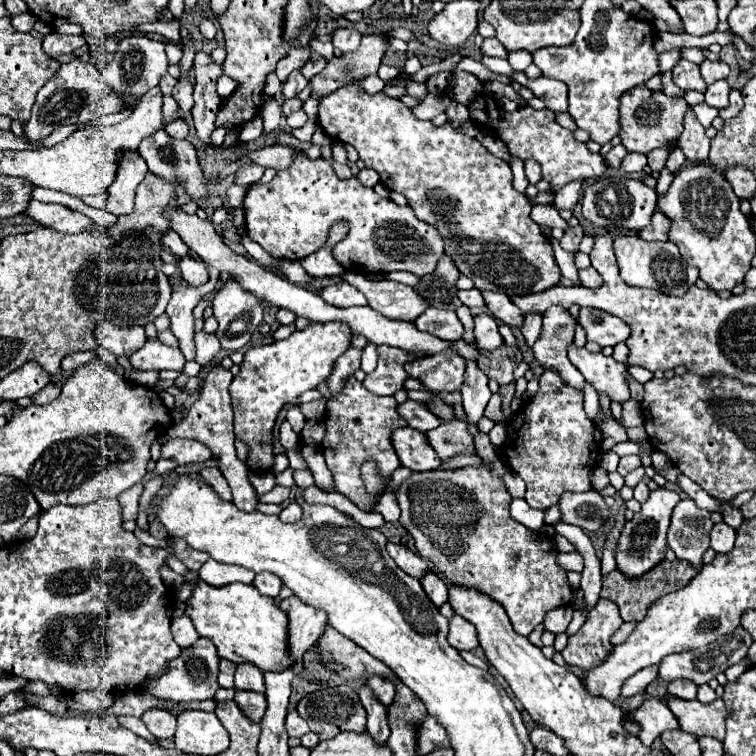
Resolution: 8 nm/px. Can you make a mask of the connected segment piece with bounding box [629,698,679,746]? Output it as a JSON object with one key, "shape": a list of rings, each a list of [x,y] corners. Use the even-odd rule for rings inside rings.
{"shape":[[[647,698],[643,706],[629,716],[641,726],[639,740],[645,746],[651,746],[653,740],[661,736],[665,730],[679,728],[679,722],[673,716],[673,712],[663,704],[663,700],[657,700],[657,698]]]}

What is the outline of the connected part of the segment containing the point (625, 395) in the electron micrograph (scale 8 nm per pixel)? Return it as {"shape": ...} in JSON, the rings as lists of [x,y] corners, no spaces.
{"shape":[[[573,342],[567,346],[567,354],[573,366],[585,376],[587,382],[595,386],[597,392],[609,394],[609,398],[617,400],[619,404],[631,398],[629,384],[625,380],[625,372],[627,372],[625,364],[609,356],[603,356],[601,352],[589,352],[585,350],[585,346],[577,348]]]}

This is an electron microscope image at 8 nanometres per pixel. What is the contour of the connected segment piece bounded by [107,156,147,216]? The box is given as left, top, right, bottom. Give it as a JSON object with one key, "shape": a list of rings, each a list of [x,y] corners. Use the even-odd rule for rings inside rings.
{"shape":[[[135,156],[135,160],[127,160],[123,168],[119,170],[119,178],[115,178],[115,184],[109,188],[109,202],[107,210],[115,216],[131,214],[135,208],[135,190],[139,182],[143,182],[147,174],[147,164]]]}

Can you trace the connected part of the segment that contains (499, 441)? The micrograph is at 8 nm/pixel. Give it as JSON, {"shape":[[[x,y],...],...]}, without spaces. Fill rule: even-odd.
{"shape":[[[496,423],[488,435],[492,444],[499,448],[507,440],[507,428],[503,424]]]}

